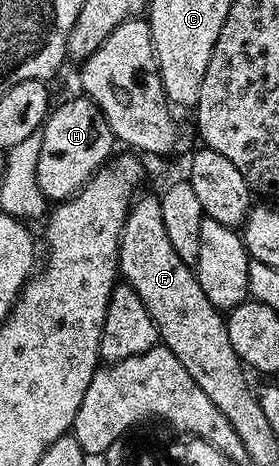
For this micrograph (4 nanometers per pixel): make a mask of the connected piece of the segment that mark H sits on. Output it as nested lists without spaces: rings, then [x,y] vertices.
[[[80,96],[70,98],[59,104],[58,108],[49,113],[41,131],[42,147],[38,161],[38,186],[42,194],[51,203],[58,204],[75,195],[87,182],[93,178],[96,171],[102,169],[104,163],[111,157],[110,149],[116,146],[116,139],[110,130],[108,120],[102,114],[102,107],[93,98]]]

